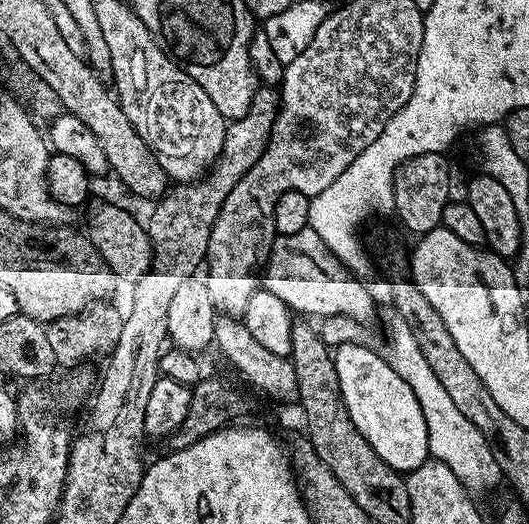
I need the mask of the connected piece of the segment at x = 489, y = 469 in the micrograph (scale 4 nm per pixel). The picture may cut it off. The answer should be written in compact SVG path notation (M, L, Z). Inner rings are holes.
M393 309L387 311L384 358L396 373L400 373L400 377L404 377L404 381L408 381L412 393L416 393L416 401L420 401L420 409L428 425L431 456L448 465L448 469L456 473L462 486L471 493L486 491L497 483L501 484L502 471L496 465L496 457L492 457L492 449L484 433L480 433L480 429L476 429L476 425L472 425L472 421L468 421L468 417L464 417L464 413L456 409L452 397L448 397L444 385L440 385L436 373L432 373L428 361L424 361L424 353L420 353L420 345L416 345L416 337L404 317L400 317Z

